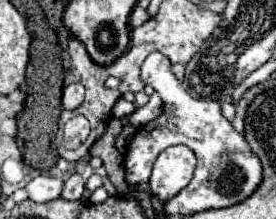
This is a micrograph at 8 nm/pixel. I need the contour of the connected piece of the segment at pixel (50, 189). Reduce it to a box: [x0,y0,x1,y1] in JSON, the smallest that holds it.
[27,176,63,202]

